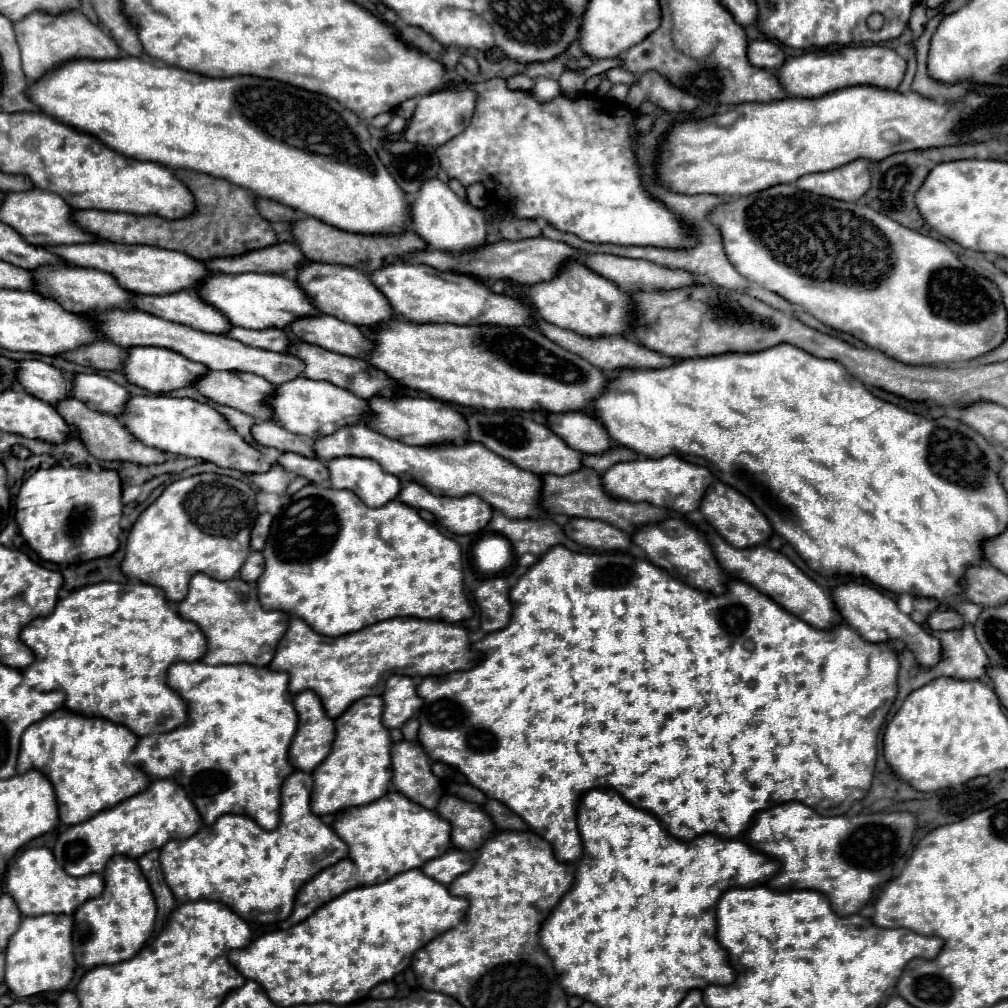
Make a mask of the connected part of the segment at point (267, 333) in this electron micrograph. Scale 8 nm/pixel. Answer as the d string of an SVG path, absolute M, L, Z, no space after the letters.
M231 328L227 332L227 336L247 344L247 346L255 346L255 348L263 348L263 350L271 350L271 352L281 352L285 354L285 348L289 348L289 344L293 344L293 340L279 328L269 328L269 330L247 330L247 328Z

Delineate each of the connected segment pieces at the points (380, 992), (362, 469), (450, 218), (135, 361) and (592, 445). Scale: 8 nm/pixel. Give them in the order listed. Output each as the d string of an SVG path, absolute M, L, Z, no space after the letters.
M383 982L383 984L375 986L369 996L371 996L371 998L393 998L395 992L397 992L395 982Z
M333 458L327 468L331 472L333 488L357 492L357 496L361 496L361 502L369 508L387 504L389 500L395 500L401 492L399 478L387 474L375 460L369 458Z
M439 178L427 180L417 198L411 202L411 228L431 246L441 252L465 252L465 248L477 248L477 244L487 244L487 226L483 212L497 213L503 208L487 206L483 210L471 208L461 198L457 198L449 186Z
M135 346L129 350L129 358L125 360L125 376L131 384L137 384L153 394L167 394L173 390L181 390L193 386L193 380L201 380L209 372L205 364L197 364L173 350L157 348L157 346Z
M583 412L549 414L547 426L571 448L583 454L605 454L609 448L613 448L609 432L605 432L605 428L597 424L597 418L591 418Z

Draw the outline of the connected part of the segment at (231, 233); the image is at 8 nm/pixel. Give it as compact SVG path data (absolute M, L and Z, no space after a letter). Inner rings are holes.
M175 170L175 176L181 182L189 184L189 190L195 194L197 200L195 212L183 220L165 220L159 216L135 216L125 212L101 212L101 210L75 212L75 220L81 228L89 230L99 240L109 240L117 244L159 246L167 250L185 252L197 260L233 258L233 256L243 256L251 250L261 250L277 244L277 236L271 224L257 210L257 196L253 196L249 190L237 188L227 180L193 170Z

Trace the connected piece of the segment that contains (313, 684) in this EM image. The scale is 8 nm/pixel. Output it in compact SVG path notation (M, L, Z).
M291 618L269 668L291 676L291 694L313 690L321 698L327 716L337 718L361 696L381 696L389 674L403 674L411 678L445 676L469 670L477 662L479 654L475 654L469 646L469 632L447 622L391 618L353 634L327 638L313 632L301 618Z

